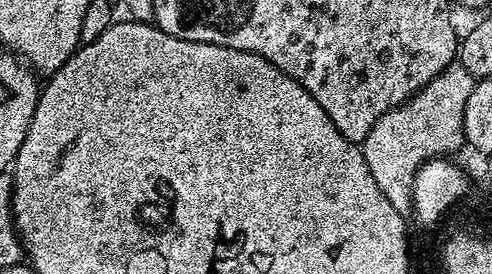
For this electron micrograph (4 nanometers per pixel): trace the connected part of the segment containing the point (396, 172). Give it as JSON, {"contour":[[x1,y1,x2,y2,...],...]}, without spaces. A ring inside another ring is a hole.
{"contour":[[446,66,412,98,385,112,385,116,373,124,369,136,365,136,361,143,365,164,369,164,369,172,373,172,373,180,377,180,377,188,381,188,385,200,389,200,399,214,407,216,412,213,411,190,417,171,432,158,451,156,459,145,464,145,465,104,476,81,464,66]]}

